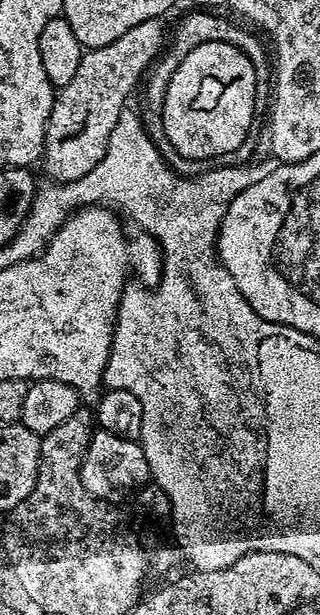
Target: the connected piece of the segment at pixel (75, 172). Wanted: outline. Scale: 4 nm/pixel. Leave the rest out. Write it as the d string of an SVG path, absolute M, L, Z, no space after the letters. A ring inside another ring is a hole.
M160 19L139 22L115 42L88 49L75 70L75 78L67 82L55 96L53 109L45 124L43 165L50 181L66 184L87 174L103 158L109 145L111 130L126 107L125 99L134 95L141 77L166 47L165 28Z

